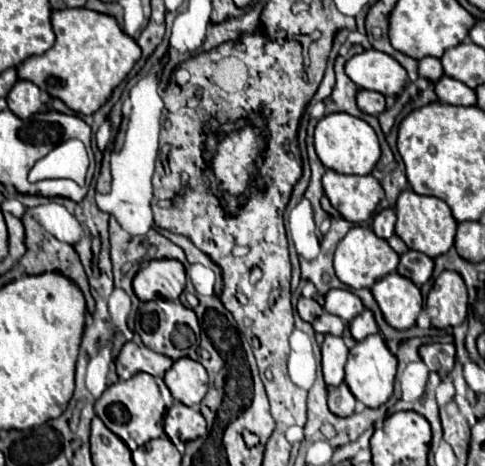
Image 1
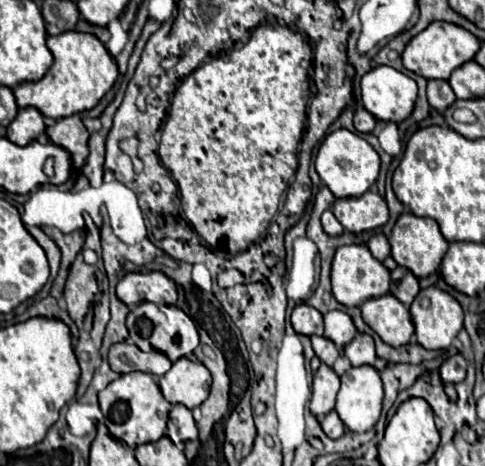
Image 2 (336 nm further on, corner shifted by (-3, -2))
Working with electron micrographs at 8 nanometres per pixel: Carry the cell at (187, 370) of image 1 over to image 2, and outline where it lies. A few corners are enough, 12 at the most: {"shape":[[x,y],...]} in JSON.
{"shape":[[178,359],[160,377],[172,405],[188,409],[210,395],[212,375],[200,361]]}

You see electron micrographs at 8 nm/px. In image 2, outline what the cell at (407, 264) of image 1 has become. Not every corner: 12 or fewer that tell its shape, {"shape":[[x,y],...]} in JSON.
{"shape":[[406,269],[392,271],[390,293],[404,305],[418,295],[418,277]]}

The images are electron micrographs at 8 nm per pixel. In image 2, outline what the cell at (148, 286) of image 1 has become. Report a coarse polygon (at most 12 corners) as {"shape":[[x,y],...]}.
{"shape":[[162,271],[128,273],[116,285],[126,305],[174,305],[176,283]]}

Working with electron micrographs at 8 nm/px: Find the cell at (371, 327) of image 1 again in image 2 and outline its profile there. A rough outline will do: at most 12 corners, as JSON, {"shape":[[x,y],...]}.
{"shape":[[358,333],[344,355],[354,367],[374,365],[374,339]]}

